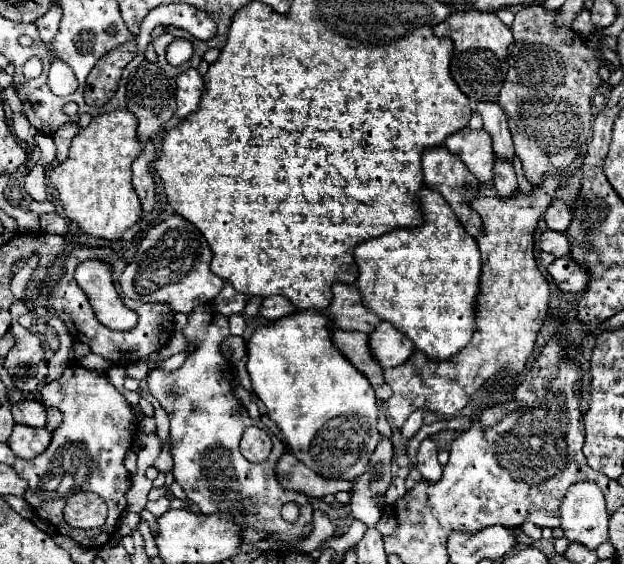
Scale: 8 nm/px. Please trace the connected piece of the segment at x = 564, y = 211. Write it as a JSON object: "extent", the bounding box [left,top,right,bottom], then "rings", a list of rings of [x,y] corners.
{"extent":[544,199,572,231],"rings":[[[560,199],[554,201],[544,215],[546,227],[554,231],[566,231],[566,227],[570,225],[570,219],[572,219],[572,209],[566,205],[566,201],[560,201]]]}

